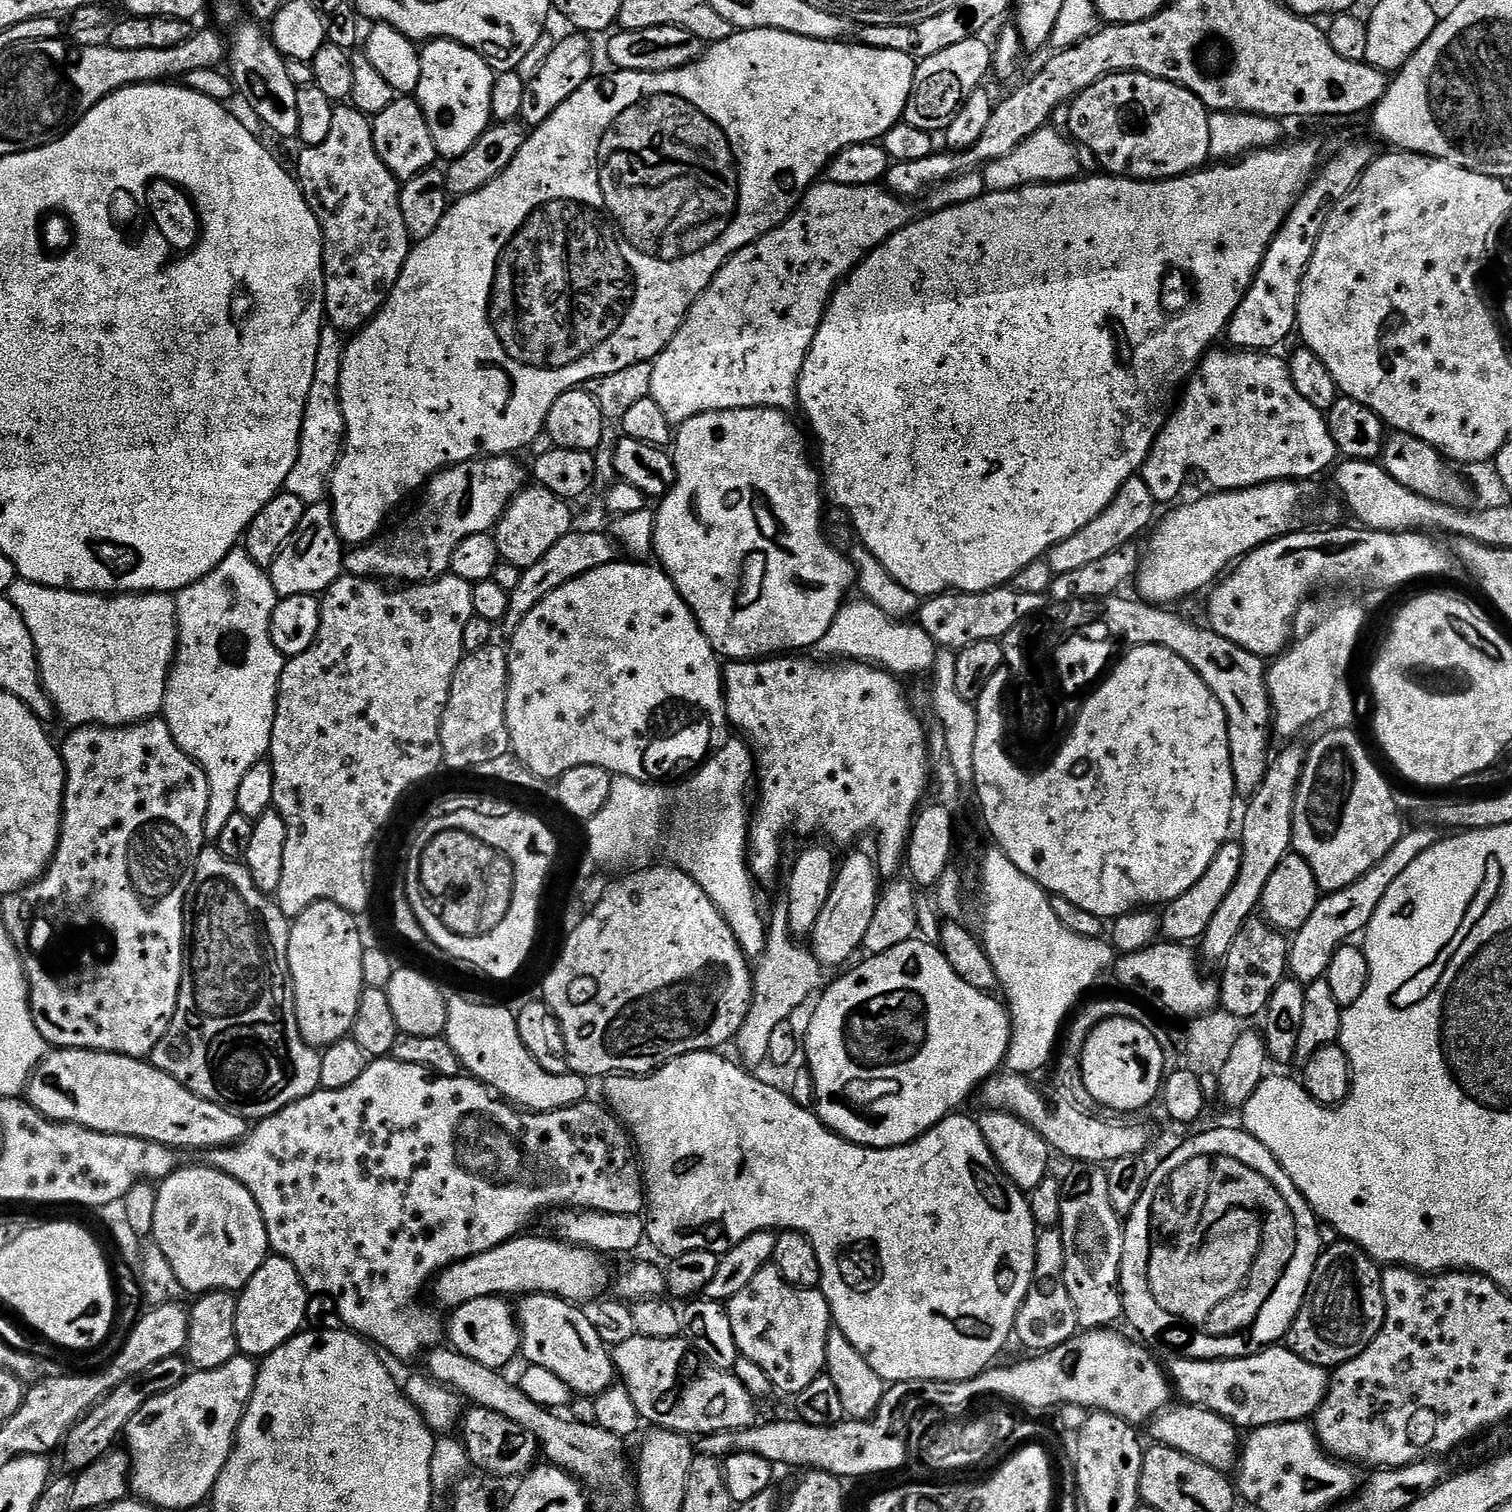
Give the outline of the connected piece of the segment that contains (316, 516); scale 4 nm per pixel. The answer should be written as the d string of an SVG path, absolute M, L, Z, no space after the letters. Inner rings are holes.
M328 502L309 504L302 514L302 522L274 558L270 575L277 597L322 594L344 572L345 545L336 533L332 505Z

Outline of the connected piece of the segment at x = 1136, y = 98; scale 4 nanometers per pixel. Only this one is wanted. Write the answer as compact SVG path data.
M1109 72L1101 80L1094 82L1094 86L1079 92L1068 108L1067 131L1072 132L1071 139L1077 145L1085 144L1088 147L1089 154L1104 167L1101 169L1105 173L1113 176L1126 176L1129 180L1169 180L1175 176L1184 176L1188 172L1199 172L1210 160L1210 110L1190 90L1169 80L1147 76L1141 72Z

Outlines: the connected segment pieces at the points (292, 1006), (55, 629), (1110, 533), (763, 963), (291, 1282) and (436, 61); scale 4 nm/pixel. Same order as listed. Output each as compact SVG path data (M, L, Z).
M206 846L201 850L196 863L196 876L192 880L188 897L184 899L186 955L182 986L178 994L178 1006L174 1010L166 1034L162 1034L158 1046L154 1046L150 1063L158 1070L173 1076L178 1082L182 1082L182 1086L186 1086L202 1099L214 1102L218 1106L244 1117L249 1122L264 1120L270 1114L278 1114L278 1110L290 1106L295 1100L306 1098L320 1088L320 1052L315 1048L308 1047L298 1030L296 995L292 992L292 975L288 972L289 927L289 917L282 914L282 910L269 893L258 890L247 864L238 860L227 860L214 846Z
M17 578L7 592L8 601L22 614L26 626L34 640L36 657L40 663L40 679L52 700L52 707L57 717L68 723L68 726L86 724L107 724L110 728L119 728L121 724L136 724L140 720L159 717L164 711L164 695L168 685L168 673L172 661L176 659L176 602L167 592L138 592L135 594L101 594L98 592L71 592L65 588L51 588L35 584L29 580Z
M1139 474L1132 476L1120 488L1120 492L1112 499L1112 504L1094 518L1078 534L1070 534L1062 542L1058 542L1051 548L1046 557L1053 576L1071 574L1073 570L1078 570L1082 566L1087 566L1089 562L1095 562L1098 558L1106 558L1106 554L1114 554L1125 547L1139 532L1147 533L1154 517L1157 515L1158 505L1155 498L1150 494L1146 482Z
M778 906L773 910L772 917L767 917L764 952L754 964L750 1010L734 1037L735 1055L749 1069L756 1070L764 1059L769 1059L774 1026L782 1026L784 1020L792 1020L795 1012L807 1002L812 988L819 989L825 983L826 972L820 967L818 958L814 958L812 951L800 944L803 943L793 935L785 909Z
M269 1255L264 1265L239 1293L236 1302L240 1352L253 1358L263 1358L278 1350L278 1346L282 1346L305 1327L308 1300L310 1301L310 1293L292 1263L281 1256Z
M430 40L420 48L420 77L414 98L424 111L430 126L430 138L434 138L437 157L451 162L456 160L490 127L492 87L497 73L487 60L453 40Z

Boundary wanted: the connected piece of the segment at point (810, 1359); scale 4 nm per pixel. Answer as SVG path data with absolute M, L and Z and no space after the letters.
M770 1263L754 1274L746 1290L734 1294L734 1298L726 1301L726 1307L730 1330L734 1330L737 1353L743 1359L754 1362L754 1366L762 1366L766 1378L770 1378L777 1393L785 1392L788 1398L795 1398L799 1392L806 1390L806 1386L810 1386L810 1382L814 1382L814 1378L825 1375L828 1366L826 1342L829 1332L833 1331L834 1321L830 1306L819 1287L795 1288L793 1284L786 1283L776 1265Z

